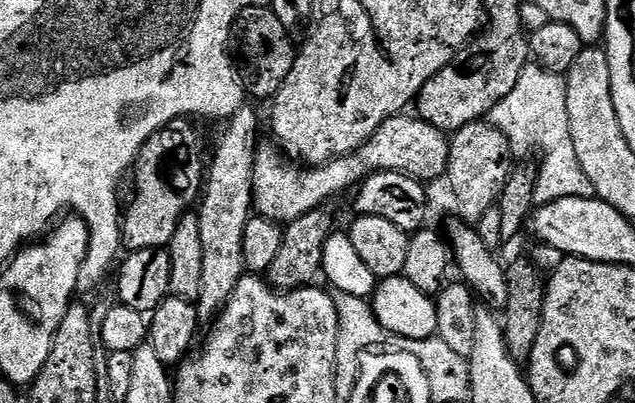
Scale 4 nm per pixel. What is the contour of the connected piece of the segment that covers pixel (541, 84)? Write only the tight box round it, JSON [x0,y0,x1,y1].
[488,61,594,204]

